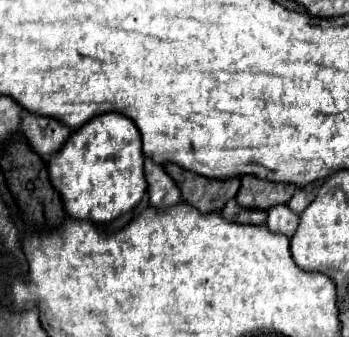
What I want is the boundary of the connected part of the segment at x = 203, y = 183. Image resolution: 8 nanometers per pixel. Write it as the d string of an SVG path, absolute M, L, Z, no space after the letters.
M166 163L164 169L182 191L182 201L196 207L200 213L222 211L226 201L234 199L240 189L240 179L226 179L226 181L206 179L192 171L180 169L174 163Z

